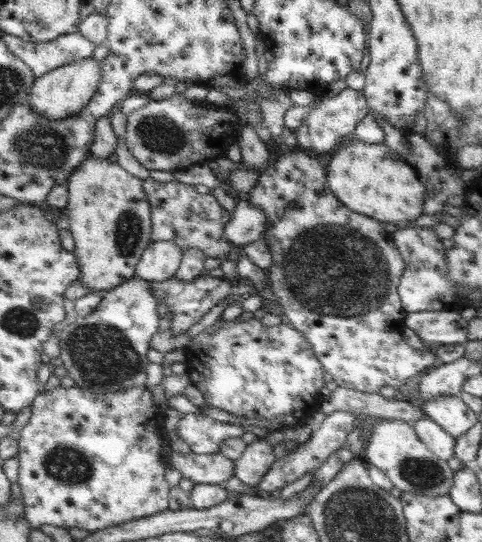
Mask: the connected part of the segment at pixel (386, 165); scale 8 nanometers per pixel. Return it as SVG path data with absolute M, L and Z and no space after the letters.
M353 137L343 140L325 167L327 189L349 211L379 222L402 225L417 219L423 210L423 185L412 163L384 144L368 144Z

